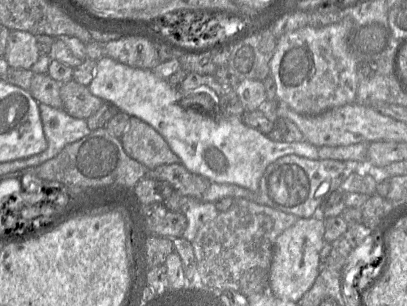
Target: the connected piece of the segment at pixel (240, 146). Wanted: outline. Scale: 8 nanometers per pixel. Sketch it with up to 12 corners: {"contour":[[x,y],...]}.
{"contour":[[107,56],[90,92],[151,125],[186,169],[257,191],[306,140],[210,118],[152,70]]}

